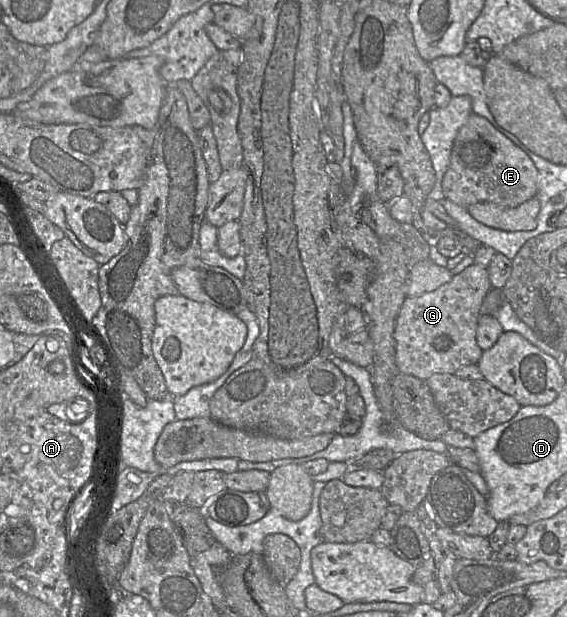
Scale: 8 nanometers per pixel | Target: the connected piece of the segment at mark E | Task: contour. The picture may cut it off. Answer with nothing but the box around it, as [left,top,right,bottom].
[442,113,538,208]

